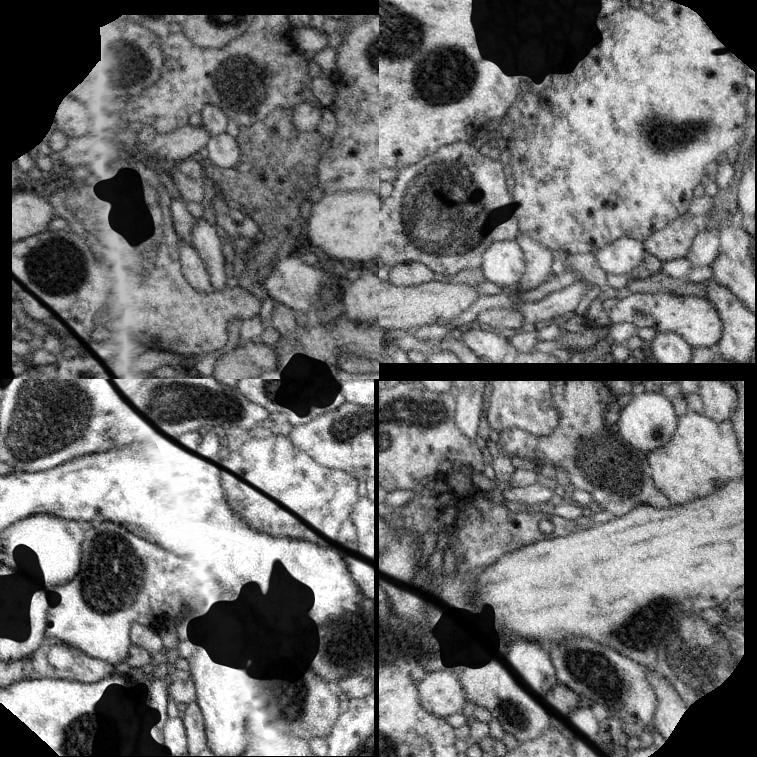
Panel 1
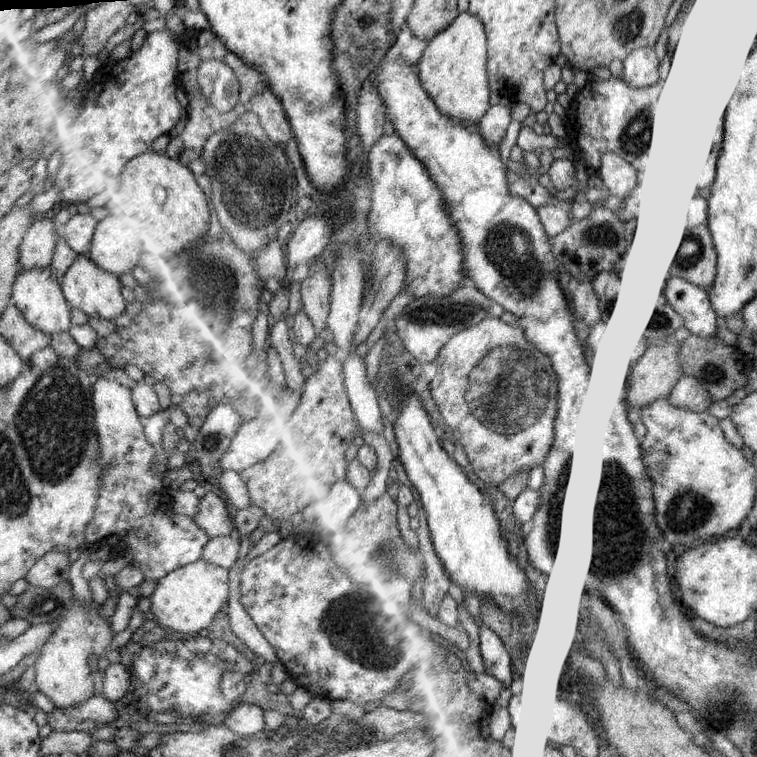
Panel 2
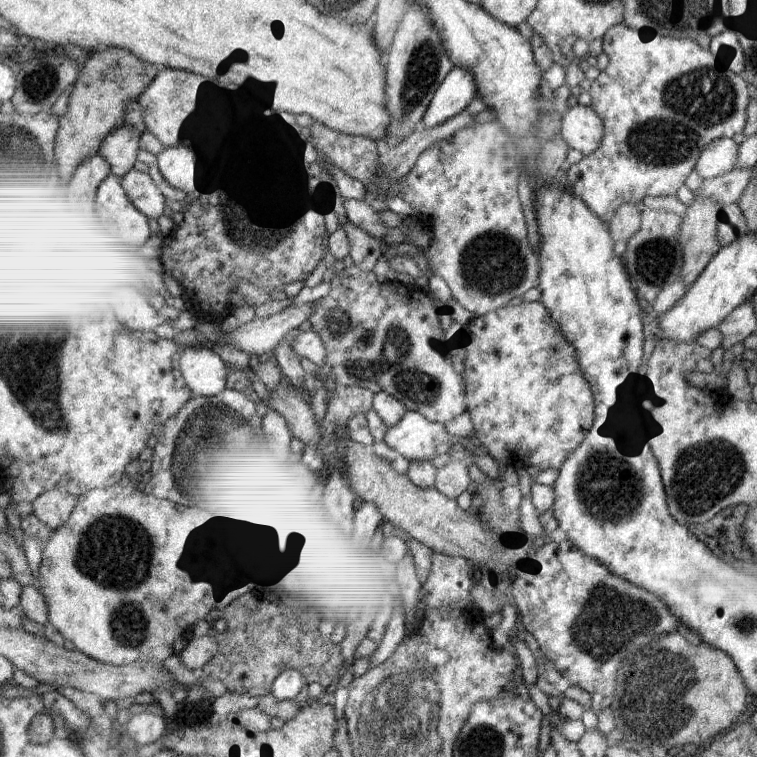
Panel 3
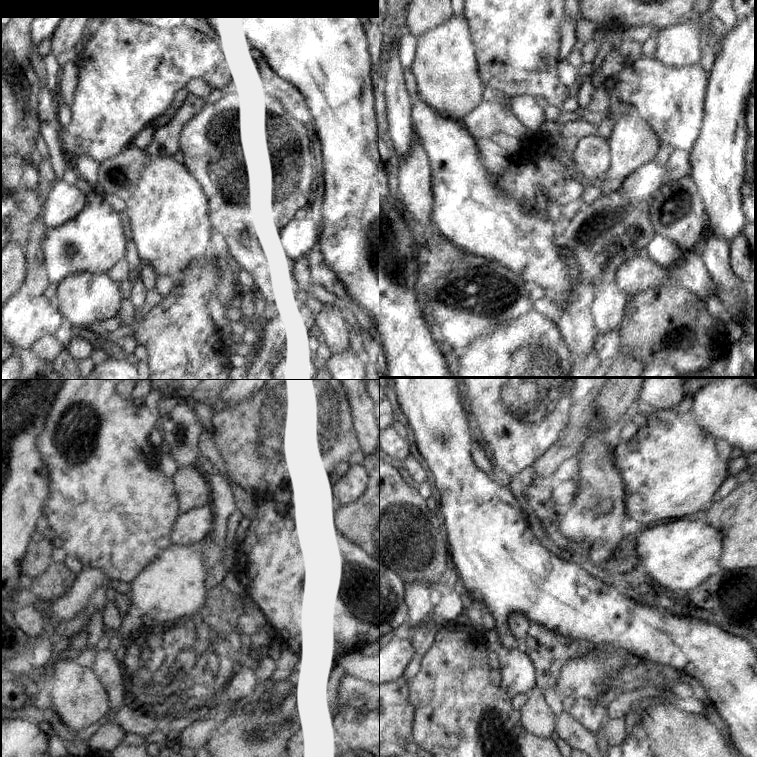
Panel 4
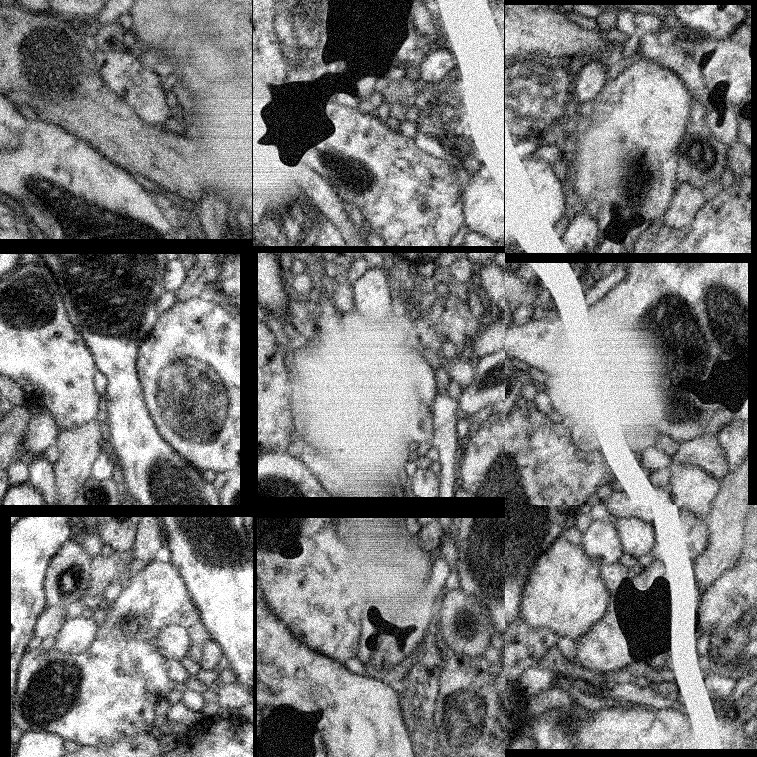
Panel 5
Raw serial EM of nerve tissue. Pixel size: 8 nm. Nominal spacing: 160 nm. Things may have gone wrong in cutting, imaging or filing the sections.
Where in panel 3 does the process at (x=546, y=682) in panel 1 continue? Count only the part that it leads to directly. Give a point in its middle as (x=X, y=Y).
(x=458, y=90)

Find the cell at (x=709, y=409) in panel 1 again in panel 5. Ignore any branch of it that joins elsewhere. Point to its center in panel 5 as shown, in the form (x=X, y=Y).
(x=691, y=536)

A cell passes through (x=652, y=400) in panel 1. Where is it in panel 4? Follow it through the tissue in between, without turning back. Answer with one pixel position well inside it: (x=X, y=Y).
(x=93, y=241)

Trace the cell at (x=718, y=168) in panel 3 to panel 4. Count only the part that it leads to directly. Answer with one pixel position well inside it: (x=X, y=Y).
(x=633, y=142)

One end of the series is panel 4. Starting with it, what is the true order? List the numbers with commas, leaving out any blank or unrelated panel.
4, 2, 5, 3, 1

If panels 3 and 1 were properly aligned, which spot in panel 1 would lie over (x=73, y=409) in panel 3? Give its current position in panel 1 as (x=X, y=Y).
(x=574, y=132)

